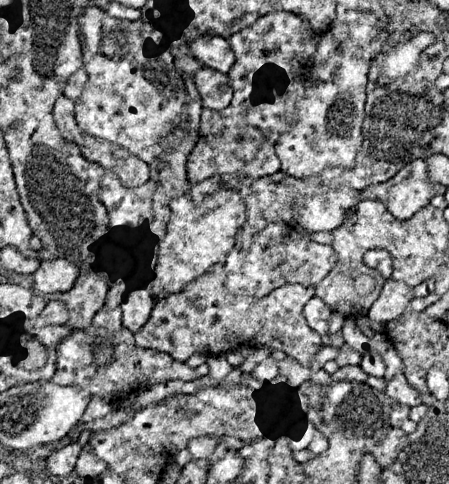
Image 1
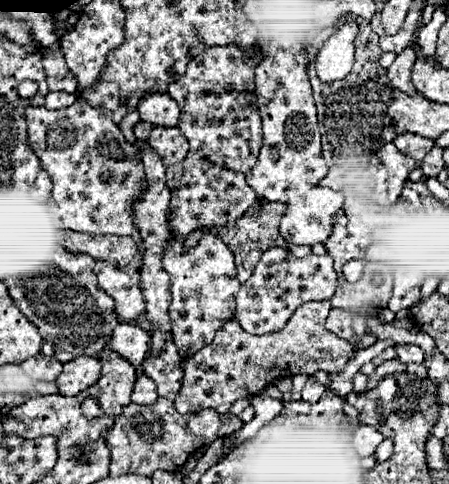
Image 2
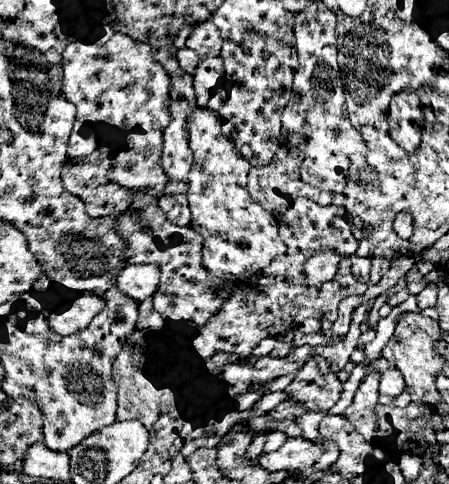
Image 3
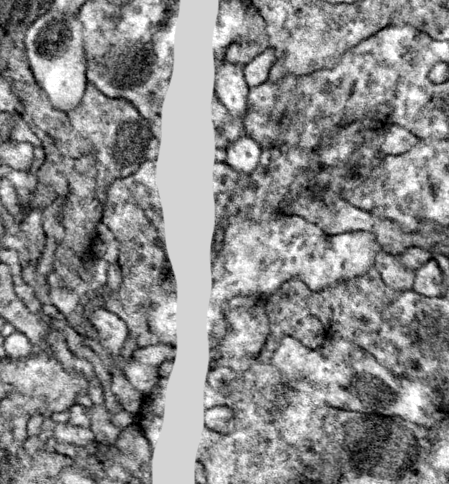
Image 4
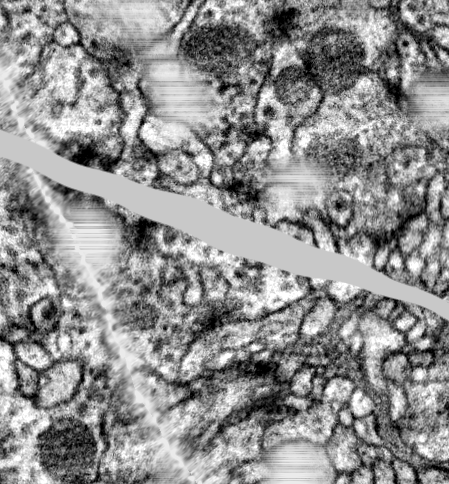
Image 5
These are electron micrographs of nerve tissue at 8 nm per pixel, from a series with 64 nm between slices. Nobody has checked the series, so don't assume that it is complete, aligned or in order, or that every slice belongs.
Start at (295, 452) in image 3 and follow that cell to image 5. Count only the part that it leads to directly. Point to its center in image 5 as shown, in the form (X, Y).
(252, 473)

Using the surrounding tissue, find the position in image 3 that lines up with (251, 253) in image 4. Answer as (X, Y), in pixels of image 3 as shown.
(242, 241)

